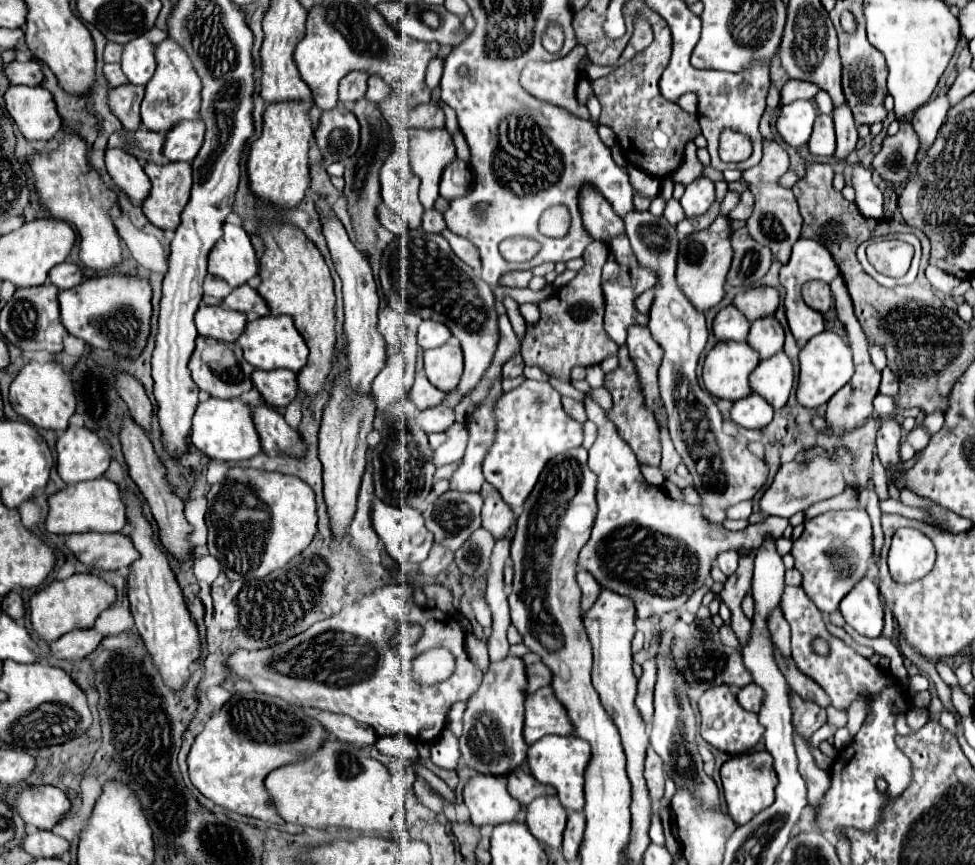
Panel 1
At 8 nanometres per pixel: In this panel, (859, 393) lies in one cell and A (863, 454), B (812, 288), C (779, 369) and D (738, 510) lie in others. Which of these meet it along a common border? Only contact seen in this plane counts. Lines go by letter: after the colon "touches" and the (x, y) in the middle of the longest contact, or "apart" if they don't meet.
A: touches (858, 426)
B: touches (831, 295)
C: apart
D: apart

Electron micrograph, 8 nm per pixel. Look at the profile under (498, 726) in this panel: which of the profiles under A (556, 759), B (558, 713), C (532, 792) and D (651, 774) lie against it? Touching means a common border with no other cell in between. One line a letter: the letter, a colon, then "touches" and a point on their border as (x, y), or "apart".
A: touches (526, 754)
B: touches (523, 721)
C: touches (515, 768)
D: apart

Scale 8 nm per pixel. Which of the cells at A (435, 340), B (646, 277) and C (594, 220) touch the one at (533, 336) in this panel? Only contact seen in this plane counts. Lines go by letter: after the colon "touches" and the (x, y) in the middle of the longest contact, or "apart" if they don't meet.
A: apart
B: touches (604, 299)
C: touches (601, 241)

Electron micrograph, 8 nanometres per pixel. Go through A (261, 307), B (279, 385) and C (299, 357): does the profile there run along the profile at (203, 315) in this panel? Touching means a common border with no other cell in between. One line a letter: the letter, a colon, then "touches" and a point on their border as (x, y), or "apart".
A: touches (232, 309)
B: apart
C: touches (242, 332)

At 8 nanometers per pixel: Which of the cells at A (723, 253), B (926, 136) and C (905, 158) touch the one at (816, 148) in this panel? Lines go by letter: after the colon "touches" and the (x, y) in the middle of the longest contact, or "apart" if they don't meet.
A: apart
B: apart
C: apart

